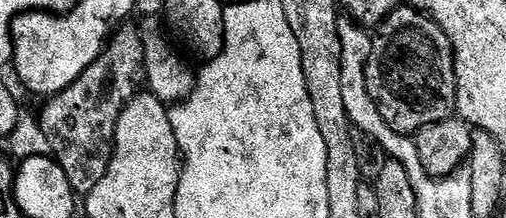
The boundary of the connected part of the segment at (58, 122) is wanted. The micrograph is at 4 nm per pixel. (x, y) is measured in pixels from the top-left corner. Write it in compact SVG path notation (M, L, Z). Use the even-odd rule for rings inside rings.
M131 23L124 24L111 34L103 54L87 68L65 91L46 98L43 113L38 114L40 126L49 139L49 147L59 166L69 175L69 183L74 187L76 194L86 195L101 183L107 173L112 155L115 154L115 132L117 123L127 104L135 98L141 89L141 74L144 72L145 47L143 33L135 30Z

